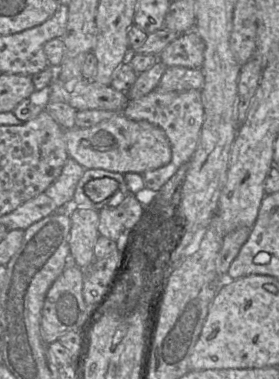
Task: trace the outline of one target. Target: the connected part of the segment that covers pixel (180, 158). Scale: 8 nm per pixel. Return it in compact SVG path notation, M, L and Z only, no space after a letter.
M156 89L138 99L130 100L122 111L123 115L134 121L147 121L161 128L171 146L171 161L160 168L145 171L143 181L145 188L157 193L161 187L176 173L179 167L188 163L198 145L200 131L204 122L204 105L201 90L157 91Z

